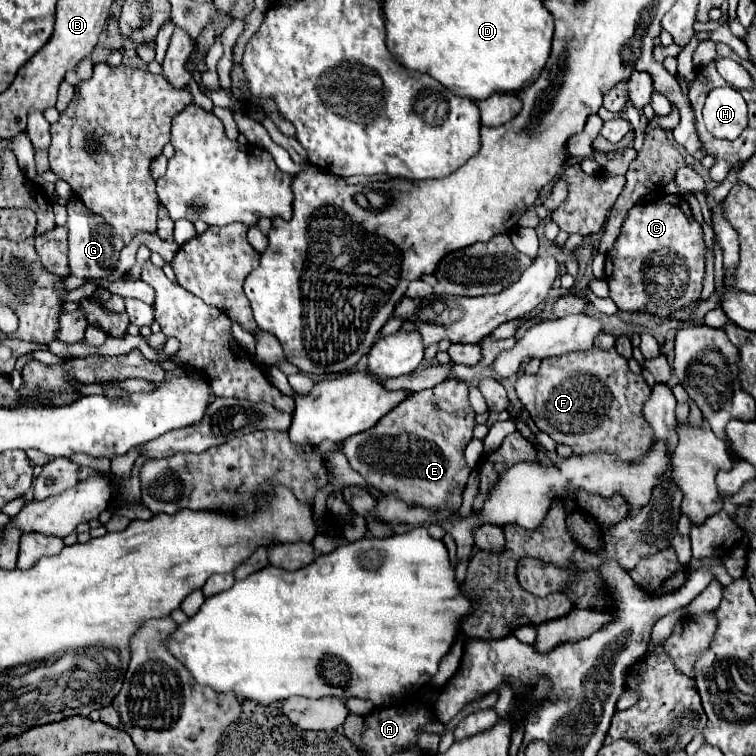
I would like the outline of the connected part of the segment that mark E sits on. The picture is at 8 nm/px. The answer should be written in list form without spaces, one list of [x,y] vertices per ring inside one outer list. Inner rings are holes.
[[[447,378],[435,388],[413,392],[383,420],[349,440],[341,450],[351,468],[379,492],[397,492],[405,502],[425,508],[457,508],[471,468],[465,464],[463,450],[473,438],[475,412],[469,406],[467,384]]]

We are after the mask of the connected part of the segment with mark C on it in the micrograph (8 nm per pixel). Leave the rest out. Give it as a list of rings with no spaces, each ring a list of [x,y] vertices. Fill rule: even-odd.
[[[663,194],[651,202],[637,204],[625,218],[605,258],[609,298],[619,310],[643,312],[649,308],[649,314],[655,318],[667,318],[673,310],[689,306],[701,294],[705,276],[703,230],[681,194]]]

